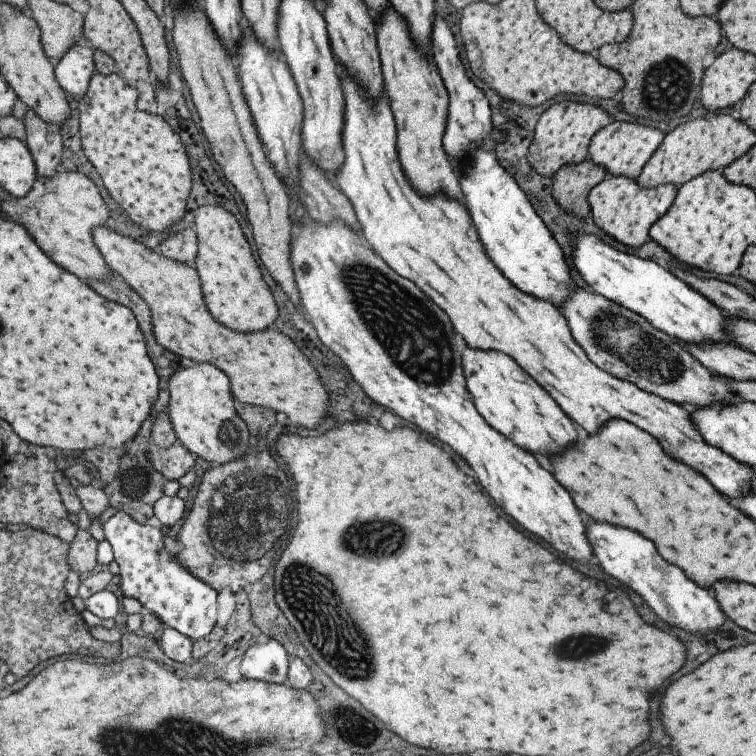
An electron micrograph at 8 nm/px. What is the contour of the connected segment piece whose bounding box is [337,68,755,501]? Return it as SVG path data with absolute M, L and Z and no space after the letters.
M339 68L340 80L343 78L343 92L345 94L343 126L343 154L345 162L337 172L337 184L341 192L347 196L347 200L353 206L353 212L357 220L361 222L361 232L365 242L397 272L399 276L415 282L415 286L429 296L451 320L453 330L463 336L465 344L469 348L479 350L497 350L507 356L511 356L545 392L561 406L561 410L579 424L587 434L595 434L609 418L623 418L637 428L649 432L663 448L667 456L673 456L681 460L683 464L689 464L697 472L701 472L715 488L717 492L725 494L729 501L740 499L748 495L752 490L752 478L755 470L732 456L725 454L720 448L707 444L700 432L694 427L690 411L687 407L678 405L650 392L642 391L633 383L618 379L612 374L597 368L596 364L589 362L585 352L575 344L575 340L569 334L567 322L563 316L549 304L535 300L521 290L517 290L505 276L491 264L491 260L485 256L483 246L479 242L479 236L469 220L469 214L465 208L455 200L445 200L441 196L435 198L423 198L419 196L409 182L405 180L397 152L395 152L395 126L391 118L391 110L385 102L377 102L377 106L371 106L371 102L363 96L359 86L347 78L345 70Z

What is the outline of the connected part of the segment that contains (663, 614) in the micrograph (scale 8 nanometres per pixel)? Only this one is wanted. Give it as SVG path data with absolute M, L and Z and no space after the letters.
M595 522L587 526L587 536L589 544L593 544L593 554L599 562L599 568L607 576L613 576L619 584L631 588L659 620L691 634L715 632L725 622L725 613L718 606L713 594L685 578L685 574L677 566L667 564L657 554L653 544L637 532Z

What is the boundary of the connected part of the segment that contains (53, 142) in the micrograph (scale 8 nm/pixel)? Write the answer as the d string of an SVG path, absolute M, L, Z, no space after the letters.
M33 109L26 110L22 123L25 131L23 141L33 157L36 176L43 178L54 176L63 152L59 124L46 123L33 112Z

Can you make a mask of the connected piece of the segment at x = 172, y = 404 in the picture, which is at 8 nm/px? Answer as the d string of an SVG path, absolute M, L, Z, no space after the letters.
M191 363L173 372L168 378L165 412L177 440L195 456L217 464L243 458L248 445L248 428L236 413L227 376L213 364Z

